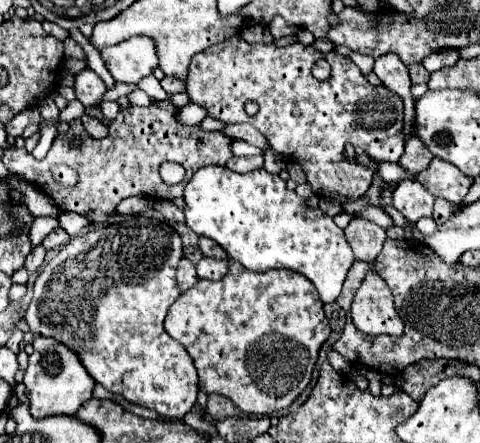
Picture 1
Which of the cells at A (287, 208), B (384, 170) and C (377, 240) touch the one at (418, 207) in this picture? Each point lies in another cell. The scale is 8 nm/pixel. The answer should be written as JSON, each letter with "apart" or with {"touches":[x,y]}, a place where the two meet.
{"A":"apart","B":{"touches":[407,179]},"C":"apart"}

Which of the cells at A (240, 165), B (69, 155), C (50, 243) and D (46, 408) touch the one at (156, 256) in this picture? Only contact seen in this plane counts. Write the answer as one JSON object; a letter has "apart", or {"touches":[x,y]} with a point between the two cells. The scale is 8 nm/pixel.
{"A":"apart","B":{"touches":[104,224]},"C":{"touches":[64,244]},"D":{"touches":[71,350]}}

